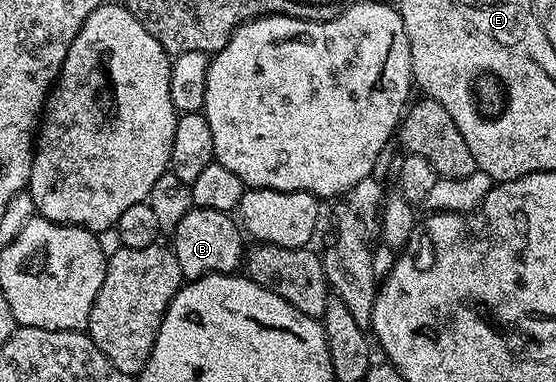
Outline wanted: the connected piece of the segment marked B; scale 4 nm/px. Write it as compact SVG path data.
M189 210L187 216L183 216L183 220L179 220L179 224L171 232L171 238L173 255L175 260L179 260L181 276L185 280L240 271L247 254L246 239L240 225L229 214L218 210Z

